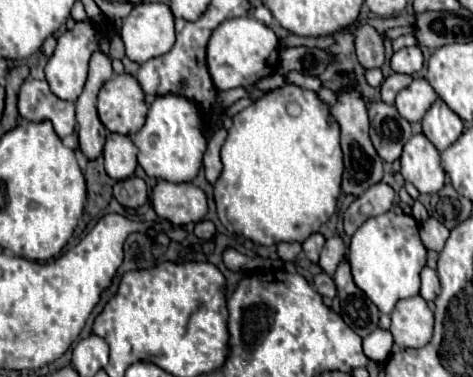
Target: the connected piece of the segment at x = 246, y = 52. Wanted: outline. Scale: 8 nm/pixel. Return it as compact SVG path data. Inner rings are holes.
M236 17L220 23L208 41L208 71L218 91L236 87L248 89L258 79L276 73L278 69L278 39L270 27L254 17Z

